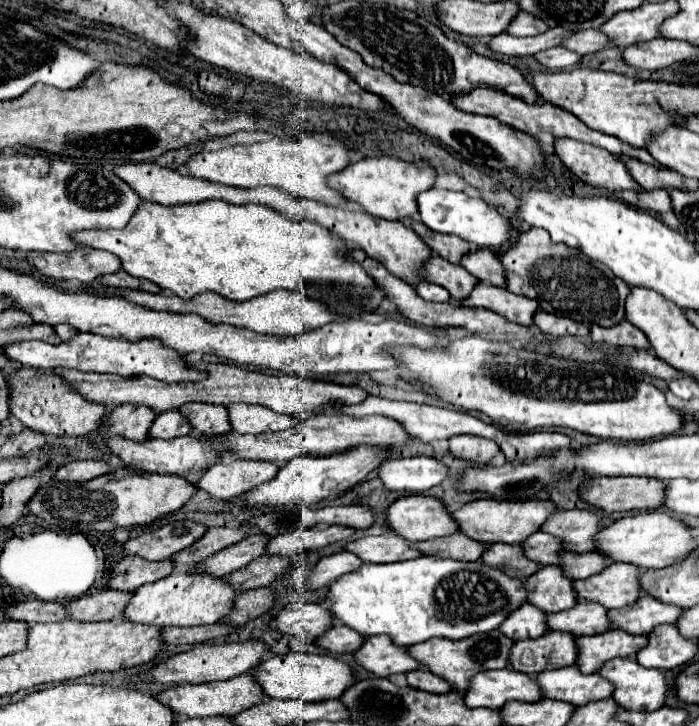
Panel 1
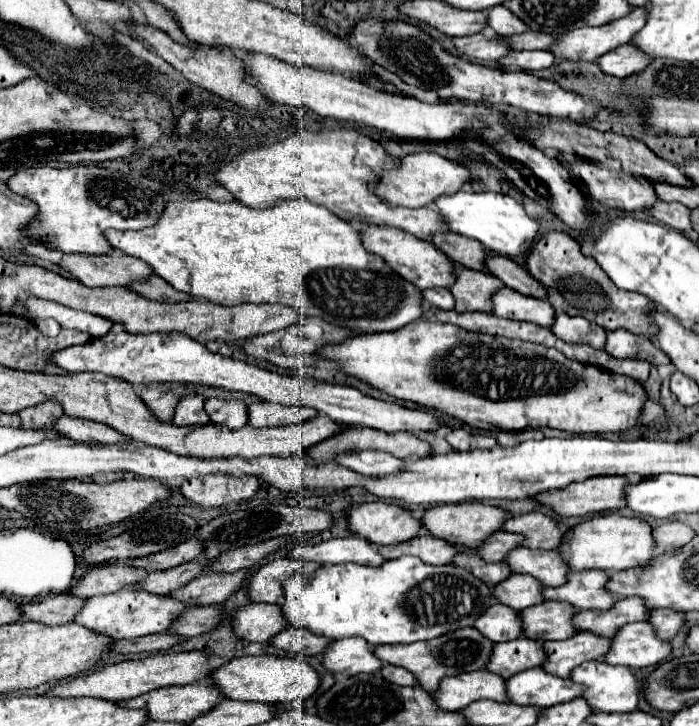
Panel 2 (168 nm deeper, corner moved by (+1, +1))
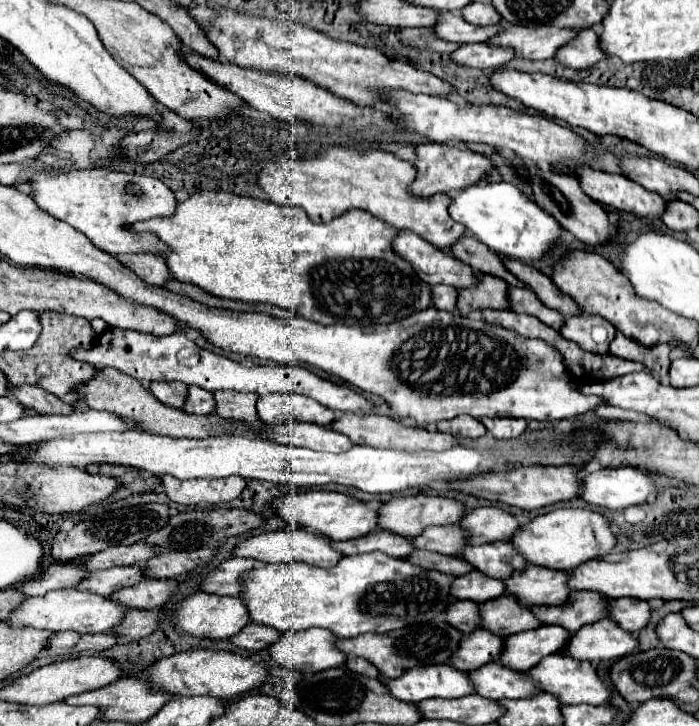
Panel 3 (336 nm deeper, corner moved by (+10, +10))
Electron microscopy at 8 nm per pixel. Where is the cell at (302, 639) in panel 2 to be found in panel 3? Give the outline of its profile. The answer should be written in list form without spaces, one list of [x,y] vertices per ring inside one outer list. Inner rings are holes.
[[[250,622],[248,626],[244,626],[240,630],[240,634],[232,636],[230,640],[240,646],[240,648],[248,648],[248,650],[264,650],[268,646],[272,646],[274,642],[278,642],[282,636],[280,630],[272,630],[268,626],[260,626]]]

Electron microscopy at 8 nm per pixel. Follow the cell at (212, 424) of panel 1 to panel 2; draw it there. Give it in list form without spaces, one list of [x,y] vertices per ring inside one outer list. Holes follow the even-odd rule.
[[[211,397],[205,401],[205,411],[211,421],[225,425],[229,429],[241,429],[247,425],[247,403],[241,399],[217,399]]]

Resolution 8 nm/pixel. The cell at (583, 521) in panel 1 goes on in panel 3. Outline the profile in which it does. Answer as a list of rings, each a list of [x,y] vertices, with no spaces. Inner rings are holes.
[[[476,508],[470,510],[460,524],[472,532],[472,544],[488,544],[496,540],[512,540],[522,528],[518,518],[502,508]]]

